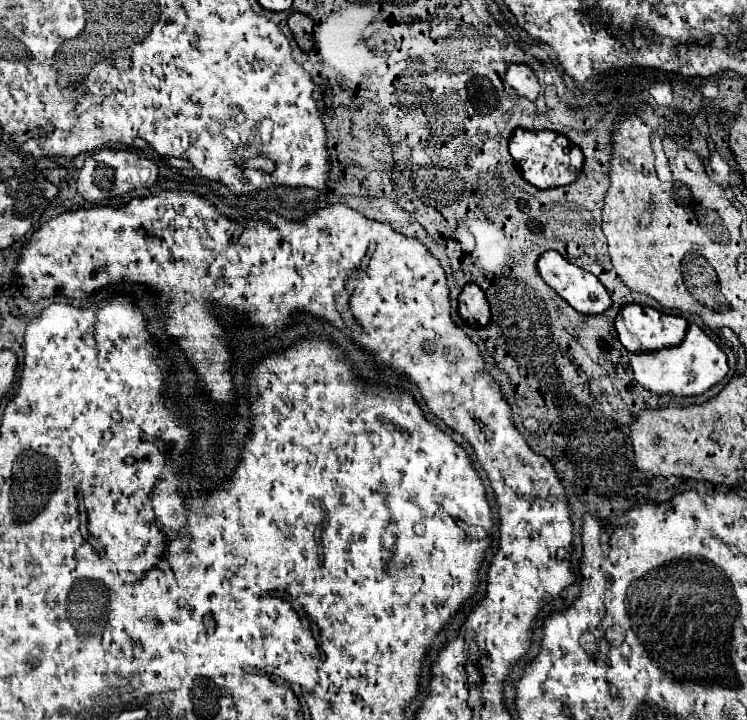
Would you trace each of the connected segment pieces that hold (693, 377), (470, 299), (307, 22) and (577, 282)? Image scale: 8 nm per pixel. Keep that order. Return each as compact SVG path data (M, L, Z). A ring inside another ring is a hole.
M689 324L685 340L677 348L665 348L665 352L649 352L649 356L633 356L629 354L631 368L635 372L635 380L657 394L679 394L679 396L695 396L709 390L713 384L721 382L727 374L727 356L725 352L697 326Z
M465 284L459 298L457 298L457 312L465 324L471 328L487 326L489 316L489 302L485 300L483 290L477 284Z
M293 10L289 14L287 24L289 24L291 34L293 34L295 42L299 44L299 48L303 52L309 52L313 48L313 18L307 16L307 14L303 14L303 12Z
M543 252L537 262L537 268L543 280L551 288L555 288L555 292L577 312L603 314L611 306L611 298L599 278L591 272L577 268L575 264L565 262L559 252Z

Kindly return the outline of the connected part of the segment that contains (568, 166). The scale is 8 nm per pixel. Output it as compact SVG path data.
M517 128L509 140L509 152L521 172L521 176L531 182L537 188L555 188L555 186L567 186L571 184L583 166L583 152L569 142L559 132L553 130L525 130Z

